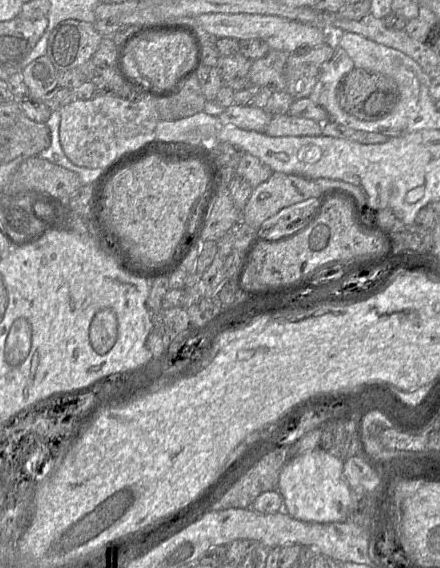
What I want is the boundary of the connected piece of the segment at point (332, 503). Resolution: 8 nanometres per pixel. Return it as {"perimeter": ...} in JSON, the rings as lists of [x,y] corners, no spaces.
{"perimeter":[[[319,446],[301,455],[292,455],[279,474],[277,490],[283,497],[284,511],[291,517],[315,523],[343,522],[351,519],[356,510],[362,513],[363,501],[347,484],[343,474],[344,460],[336,452],[326,452]]]}

